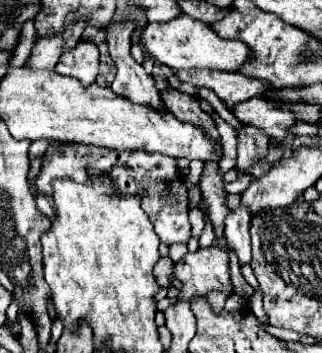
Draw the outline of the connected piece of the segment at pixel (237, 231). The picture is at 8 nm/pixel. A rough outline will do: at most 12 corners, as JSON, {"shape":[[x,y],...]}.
{"shape":[[229,195],[225,241],[239,263],[251,263],[251,213]]}

